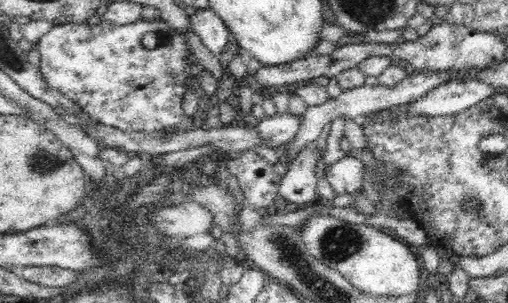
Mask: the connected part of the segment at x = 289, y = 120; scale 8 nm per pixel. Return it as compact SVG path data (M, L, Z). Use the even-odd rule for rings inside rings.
M275 113L273 116L264 117L256 125L261 133L261 139L267 141L267 146L275 148L280 144L293 140L301 126L301 115L289 113Z

